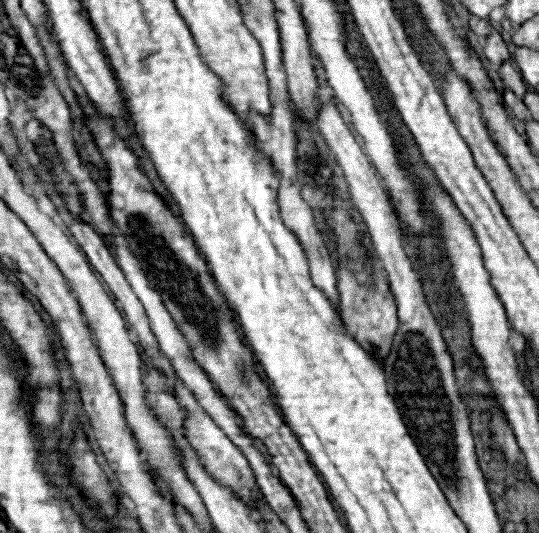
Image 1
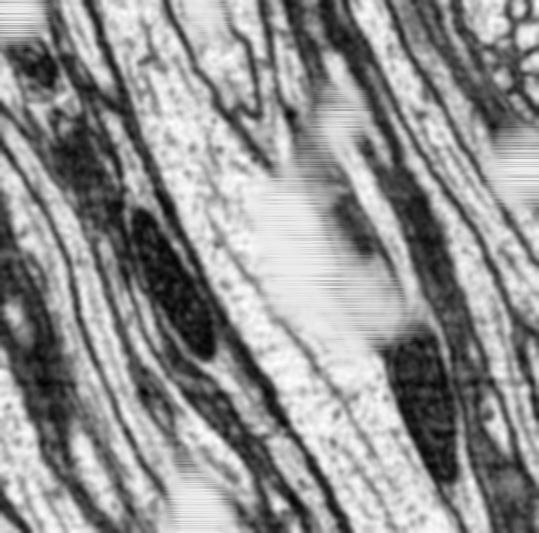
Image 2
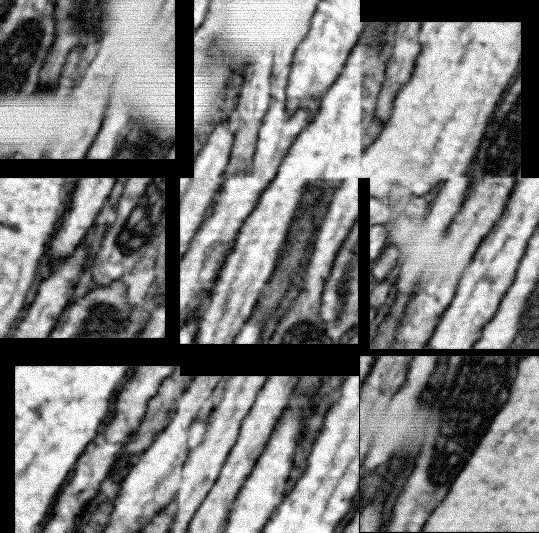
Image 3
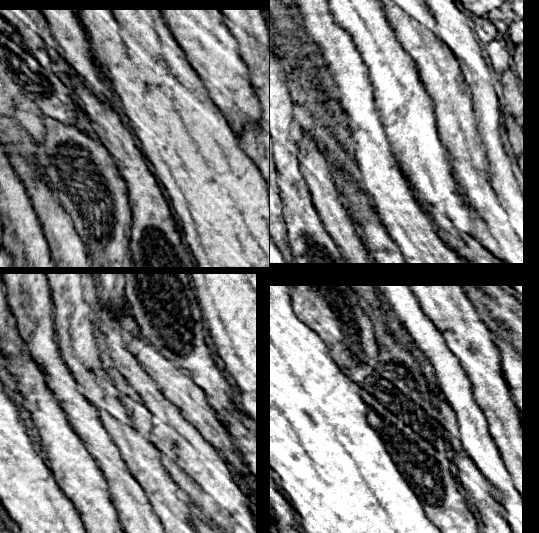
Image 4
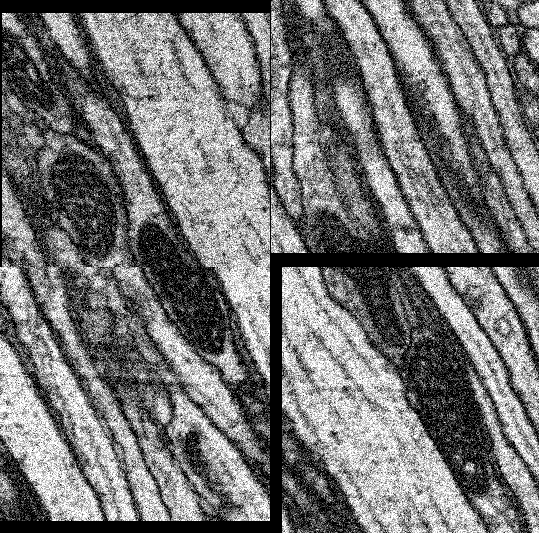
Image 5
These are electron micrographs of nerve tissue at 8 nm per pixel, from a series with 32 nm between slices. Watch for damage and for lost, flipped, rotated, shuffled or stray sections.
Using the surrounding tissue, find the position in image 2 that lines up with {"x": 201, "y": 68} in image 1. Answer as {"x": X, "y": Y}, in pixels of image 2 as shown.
{"x": 194, "y": 78}

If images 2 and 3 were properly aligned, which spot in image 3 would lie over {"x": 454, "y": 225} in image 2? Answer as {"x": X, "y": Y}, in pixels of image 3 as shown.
{"x": 268, "y": 214}

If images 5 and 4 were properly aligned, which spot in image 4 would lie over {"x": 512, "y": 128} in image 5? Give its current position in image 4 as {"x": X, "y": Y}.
{"x": 496, "y": 164}

